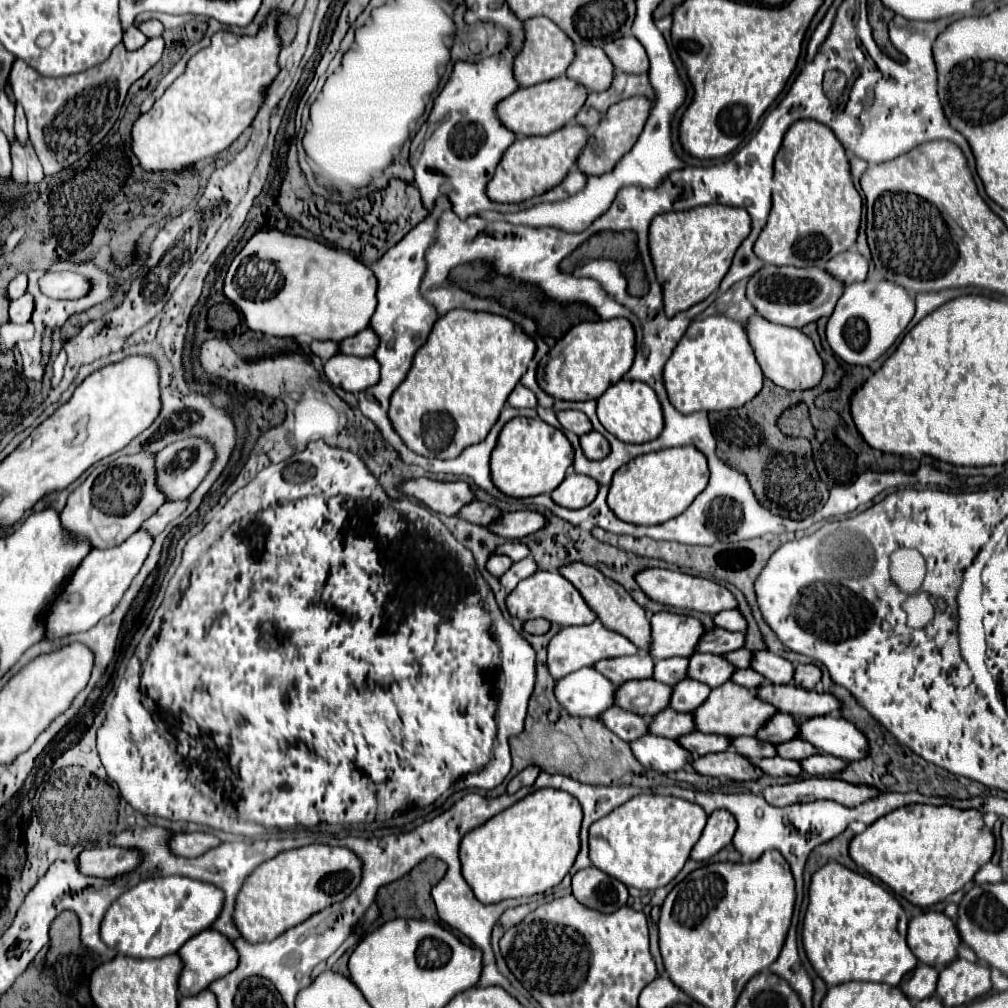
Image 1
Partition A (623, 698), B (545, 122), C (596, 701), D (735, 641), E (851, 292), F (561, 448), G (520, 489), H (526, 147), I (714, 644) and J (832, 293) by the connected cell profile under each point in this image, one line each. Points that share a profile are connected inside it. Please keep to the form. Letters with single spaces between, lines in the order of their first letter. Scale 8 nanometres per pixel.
A
B
C
D I
E
F G
H
J

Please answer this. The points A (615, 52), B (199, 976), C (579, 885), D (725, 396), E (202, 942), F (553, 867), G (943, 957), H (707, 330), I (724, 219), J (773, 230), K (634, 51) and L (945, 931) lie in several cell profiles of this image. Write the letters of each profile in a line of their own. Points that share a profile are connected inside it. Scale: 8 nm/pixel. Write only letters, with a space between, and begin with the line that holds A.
A K
B E
C
D H
F
G L
I
J

